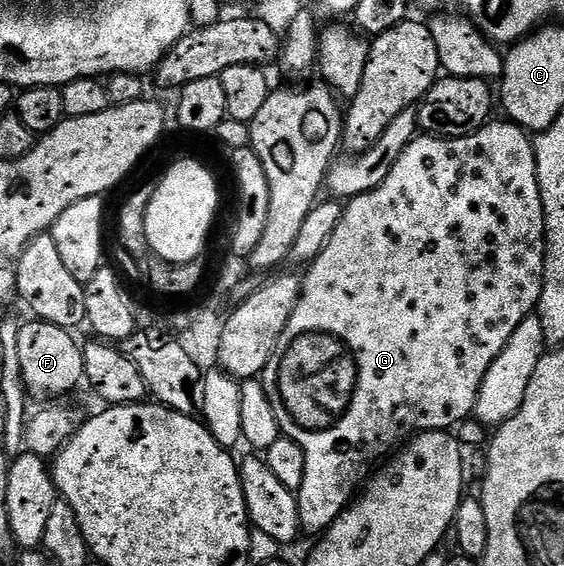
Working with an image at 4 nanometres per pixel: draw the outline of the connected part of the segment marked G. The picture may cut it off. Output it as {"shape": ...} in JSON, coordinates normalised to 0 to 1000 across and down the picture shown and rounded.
{"shape":[[[867,214],[860,217],[855,228],[848,228],[837,239],[812,242],[810,246],[778,246],[775,239],[739,237],[738,244],[732,246],[727,258],[720,263],[720,270],[713,270],[713,277],[706,277],[706,284],[699,284],[699,299],[691,299],[691,307],[684,313],[684,320],[677,320],[674,330],[615,353],[606,376],[606,390],[599,390],[599,405],[592,405],[585,426],[571,440],[571,447],[564,447],[564,454],[553,459],[544,473],[544,479],[548,477],[546,488],[543,484],[537,488],[532,530],[507,574],[507,581],[500,588],[500,595],[493,602],[493,610],[486,617],[486,624],[479,631],[479,638],[468,647],[465,675],[472,687],[472,701],[479,701],[479,716],[486,716],[486,737],[493,737],[498,770],[521,779],[528,786],[528,793],[535,793],[535,800],[543,800],[543,843],[528,866],[532,928],[541,940],[560,938],[559,942],[573,942],[580,938],[590,920],[608,906],[610,898],[626,887],[628,876],[640,866],[642,855],[661,837],[668,820],[690,802],[686,797],[693,790],[704,788],[702,792],[707,792],[725,772],[736,770],[748,761],[801,758],[807,747],[819,746],[828,733],[835,735],[844,723],[844,705],[851,698],[851,682],[862,666],[862,652],[869,652],[869,645],[876,645],[883,624],[890,624],[890,617],[897,617],[904,595],[911,595],[911,581],[918,581],[918,574],[926,574],[926,567],[938,564],[957,541],[957,519],[965,509],[965,364],[961,362],[957,329],[950,311],[950,261],[938,233],[920,224],[918,219],[906,214],[879,216]]]}

